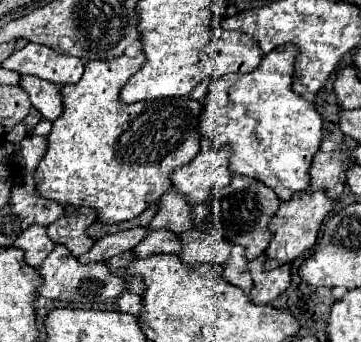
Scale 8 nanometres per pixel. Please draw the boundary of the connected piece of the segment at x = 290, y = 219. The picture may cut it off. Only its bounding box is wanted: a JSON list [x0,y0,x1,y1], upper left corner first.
[263,192,335,270]

